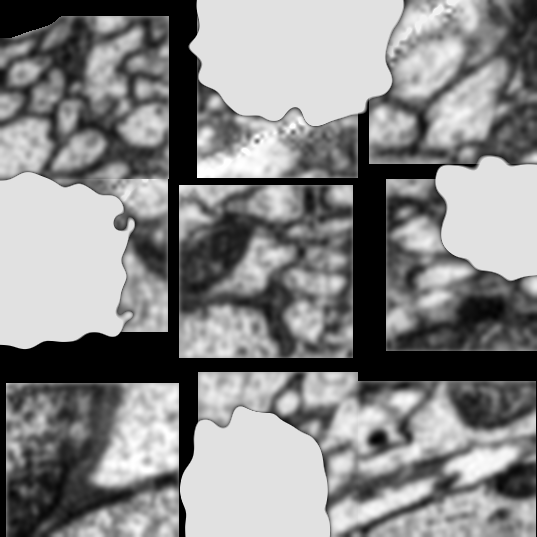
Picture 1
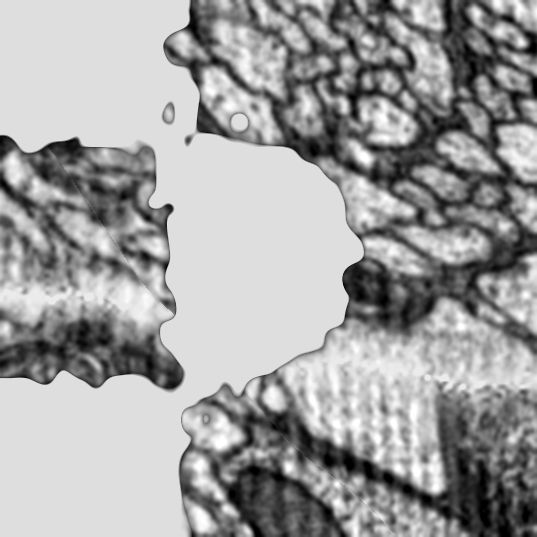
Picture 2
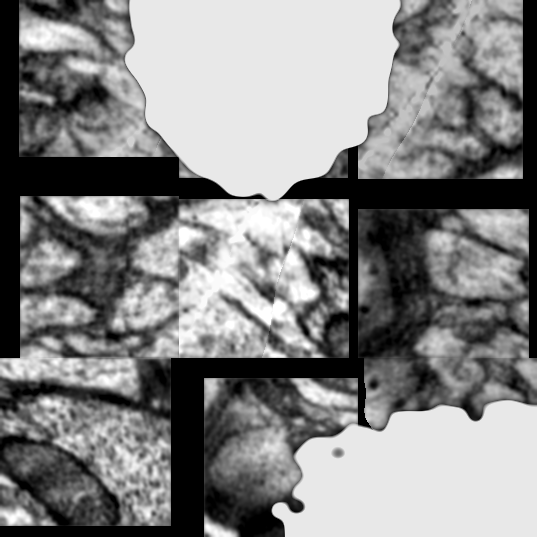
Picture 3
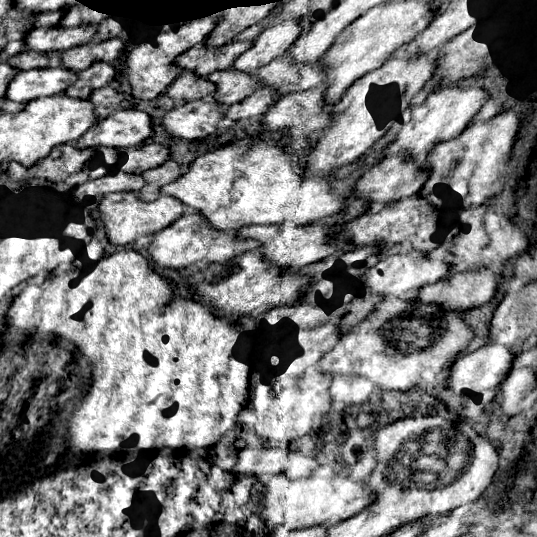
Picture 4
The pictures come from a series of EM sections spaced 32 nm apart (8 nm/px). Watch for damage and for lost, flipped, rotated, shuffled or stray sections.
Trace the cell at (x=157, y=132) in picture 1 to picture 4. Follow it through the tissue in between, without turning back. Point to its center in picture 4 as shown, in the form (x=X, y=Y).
(x=193, y=122)

